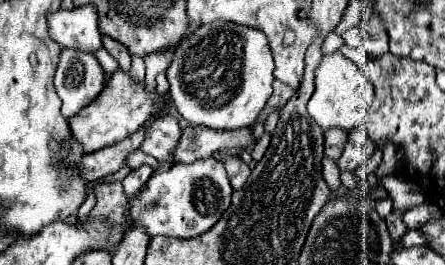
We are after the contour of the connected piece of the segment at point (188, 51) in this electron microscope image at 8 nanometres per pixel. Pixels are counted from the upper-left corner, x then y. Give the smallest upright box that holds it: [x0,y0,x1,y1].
[167,21,273,129]

